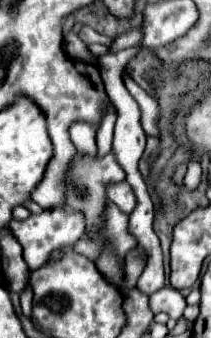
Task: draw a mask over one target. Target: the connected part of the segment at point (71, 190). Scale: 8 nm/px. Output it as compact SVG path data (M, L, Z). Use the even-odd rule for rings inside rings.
M77 154L67 176L69 208L85 212L87 228L97 228L107 200L105 184L125 180L125 172L121 170L113 154L107 154L103 158L85 158Z

